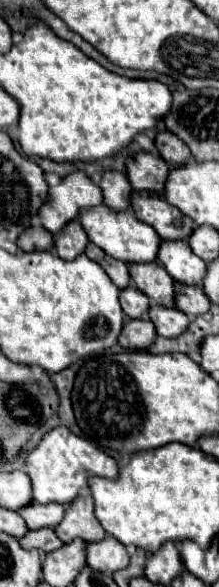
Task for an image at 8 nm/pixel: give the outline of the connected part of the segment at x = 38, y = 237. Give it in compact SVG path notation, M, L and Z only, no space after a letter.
M33 225L17 237L17 245L23 251L49 251L53 247L53 235L41 225Z

